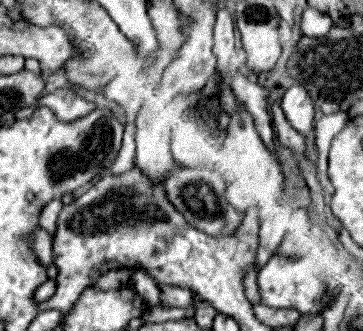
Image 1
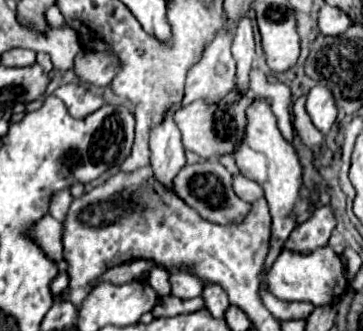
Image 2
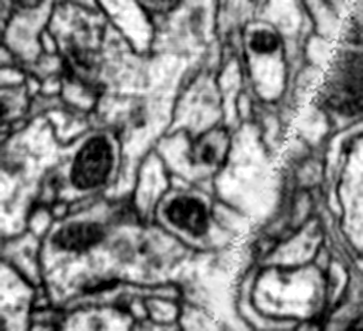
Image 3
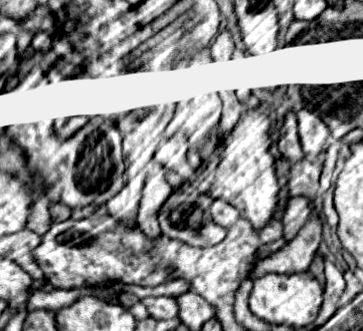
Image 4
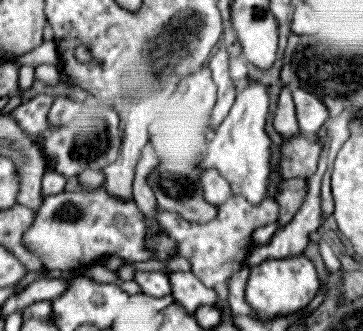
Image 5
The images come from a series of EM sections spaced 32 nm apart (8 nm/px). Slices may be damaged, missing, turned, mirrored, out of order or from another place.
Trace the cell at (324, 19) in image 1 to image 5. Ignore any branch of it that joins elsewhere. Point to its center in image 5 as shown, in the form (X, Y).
(306, 21)

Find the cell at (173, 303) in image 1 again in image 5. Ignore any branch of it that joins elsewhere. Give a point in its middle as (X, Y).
(155, 284)

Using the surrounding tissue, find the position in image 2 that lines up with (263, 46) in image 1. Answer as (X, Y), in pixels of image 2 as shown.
(285, 46)

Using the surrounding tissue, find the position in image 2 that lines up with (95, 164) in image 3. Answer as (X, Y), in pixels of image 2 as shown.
(110, 142)

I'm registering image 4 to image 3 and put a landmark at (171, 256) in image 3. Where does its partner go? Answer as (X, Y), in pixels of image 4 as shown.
(174, 257)

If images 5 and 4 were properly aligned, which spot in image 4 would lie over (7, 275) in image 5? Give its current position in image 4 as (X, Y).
(9, 285)

